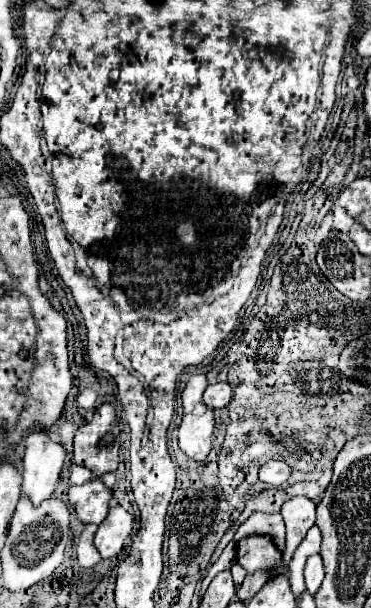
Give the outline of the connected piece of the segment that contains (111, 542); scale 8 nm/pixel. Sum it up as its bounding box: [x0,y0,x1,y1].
[95,507,133,559]

